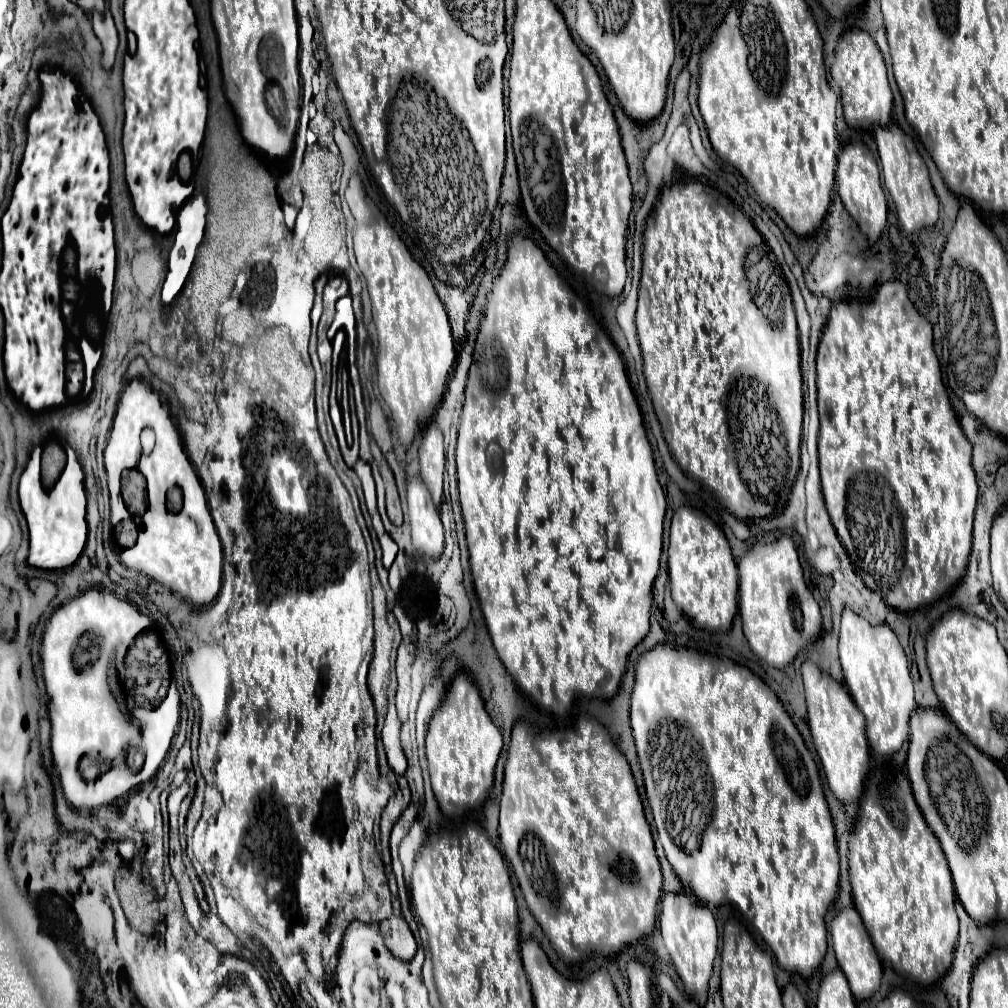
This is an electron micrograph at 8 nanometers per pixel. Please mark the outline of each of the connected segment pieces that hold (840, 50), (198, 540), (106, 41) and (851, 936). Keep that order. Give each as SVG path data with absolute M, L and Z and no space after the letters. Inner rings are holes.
M841 36L835 48L835 62L831 66L831 76L841 88L843 114L849 126L871 128L875 124L889 124L893 94L887 82L887 68L883 56L871 36Z
M167 491L147 494L148 507L139 518L137 542L135 546L121 550L119 558L127 568L147 574L181 598L197 606L209 604L220 591L223 573L222 544L212 516L205 498L199 498L199 502L193 498L193 504L183 504L181 512L169 514L165 504Z
M105 12L103 16L93 16L91 18L93 22L93 32L95 36L99 38L101 42L101 66L105 70L111 70L113 66L113 60L115 60L115 50L117 50L117 30L115 30L115 24L113 24L113 18L111 18L111 12Z
M847 906L833 916L831 938L833 938L833 950L837 956L839 968L843 970L843 974L851 986L851 992L855 994L855 998L859 1002L869 1000L879 990L879 984L881 984L881 962L879 962L879 956L875 954L869 934L863 930L863 922L859 918L859 912L853 906Z

